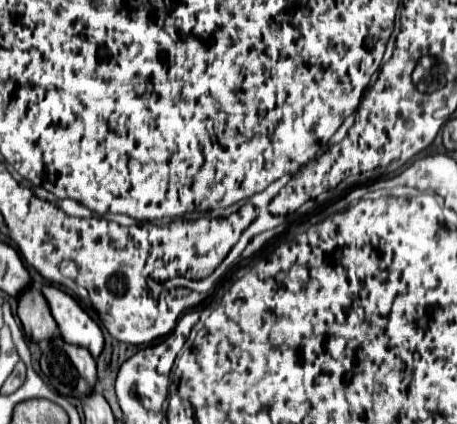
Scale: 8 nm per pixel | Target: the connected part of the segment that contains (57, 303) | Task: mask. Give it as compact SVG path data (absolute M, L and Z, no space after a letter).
M43 286L41 288L45 300L49 302L51 314L57 322L57 328L61 336L69 344L79 344L87 348L95 358L103 350L103 332L101 328L89 318L89 314L63 290L55 286Z

